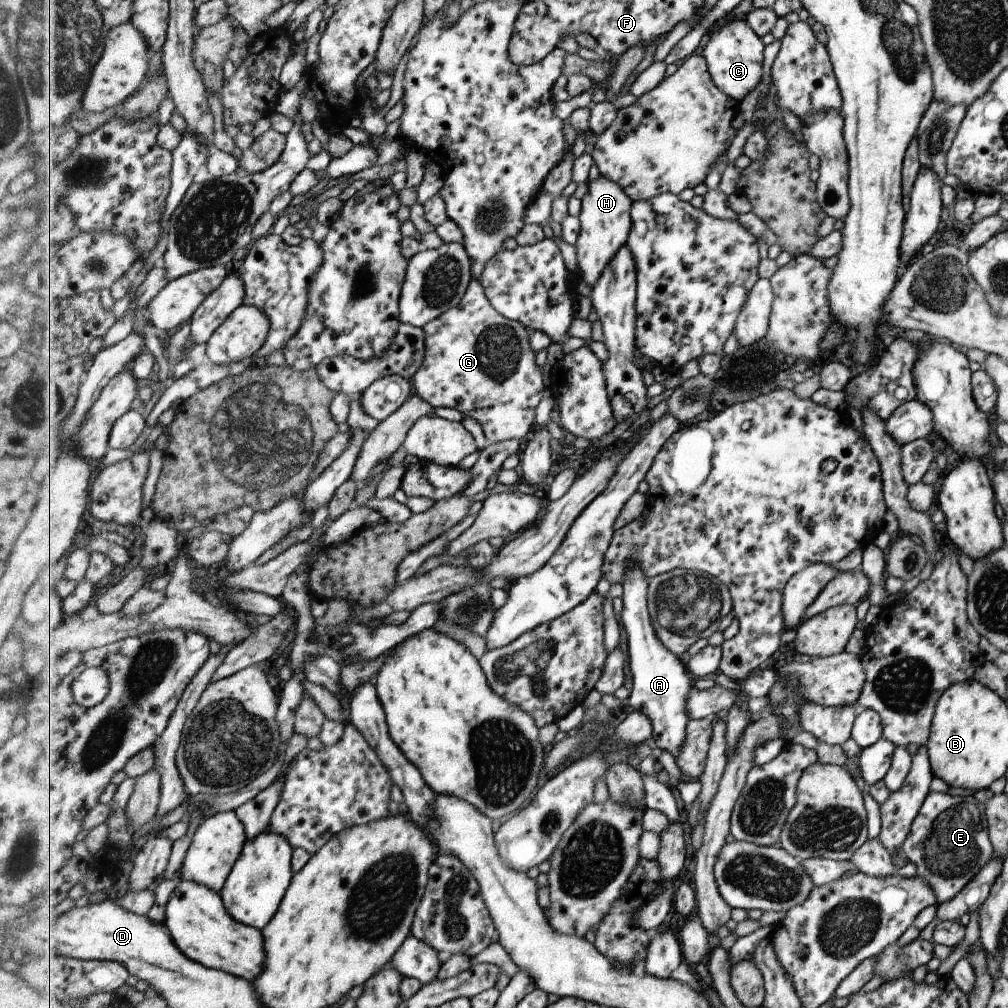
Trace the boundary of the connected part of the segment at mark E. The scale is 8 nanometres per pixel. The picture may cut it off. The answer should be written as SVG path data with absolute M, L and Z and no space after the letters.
M927 792L899 849L906 861L915 866L916 876L935 894L936 904L954 898L992 856L986 827L984 804L977 803L973 796Z

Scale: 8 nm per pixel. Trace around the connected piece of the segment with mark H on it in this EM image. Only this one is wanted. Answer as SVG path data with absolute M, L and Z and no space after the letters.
M601 175L587 184L588 191L582 198L582 212L579 216L582 232L576 245L576 254L582 279L593 290L615 254L628 244L631 230L634 228L631 215L634 201L627 196L621 185L605 176Z

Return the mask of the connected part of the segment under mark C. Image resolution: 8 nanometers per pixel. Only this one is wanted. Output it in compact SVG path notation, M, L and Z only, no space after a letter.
M733 20L709 35L702 56L706 58L711 77L722 92L730 98L740 101L745 98L763 76L763 52L765 44L755 33L747 20Z

